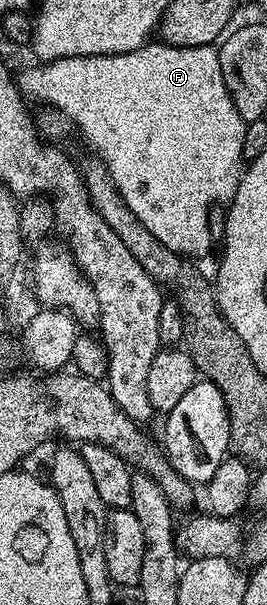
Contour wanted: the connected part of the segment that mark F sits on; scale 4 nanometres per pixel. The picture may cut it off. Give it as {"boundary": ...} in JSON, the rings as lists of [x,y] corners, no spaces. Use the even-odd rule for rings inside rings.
{"boundary":[[[150,42],[143,48],[136,48],[134,52],[124,52],[123,54],[115,54],[114,56],[76,56],[75,58],[63,58],[62,60],[41,62],[38,63],[38,65],[38,68],[29,68],[22,76],[18,75],[16,77],[17,86],[21,89],[22,93],[24,93],[30,101],[32,101],[31,99],[38,100],[39,103],[45,104],[41,106],[48,106],[50,109],[56,110],[60,115],[65,117],[66,121],[71,122],[72,127],[74,124],[74,126],[85,135],[86,142],[97,151],[96,159],[104,164],[105,169],[111,174],[111,178],[115,182],[115,186],[118,188],[118,192],[122,196],[123,202],[125,202],[131,212],[135,214],[135,218],[137,218],[139,222],[141,222],[143,226],[145,226],[147,230],[167,248],[167,250],[177,252],[179,256],[186,258],[196,258],[195,256],[203,255],[209,248],[209,211],[212,210],[213,203],[215,203],[216,200],[225,200],[224,202],[232,201],[235,190],[237,189],[237,183],[241,181],[241,173],[243,171],[243,161],[241,158],[243,154],[243,134],[245,133],[245,125],[247,123],[239,114],[239,110],[235,110],[235,102],[231,102],[231,94],[223,82],[223,70],[219,66],[218,49],[211,44],[191,46],[190,48],[170,48],[169,45],[164,42]]]}

